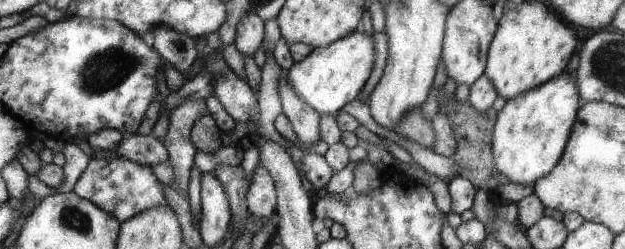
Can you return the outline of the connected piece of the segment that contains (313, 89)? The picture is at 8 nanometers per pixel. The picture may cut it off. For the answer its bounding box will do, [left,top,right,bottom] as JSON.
[285,28,373,115]

